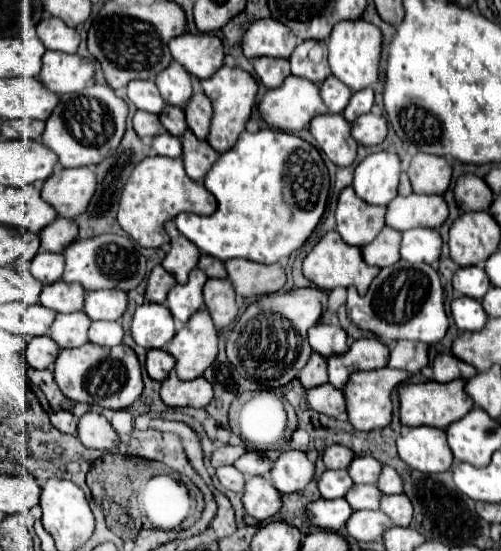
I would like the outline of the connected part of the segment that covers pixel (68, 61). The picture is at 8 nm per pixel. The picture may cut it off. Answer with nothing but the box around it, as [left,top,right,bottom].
[39,51,95,95]

